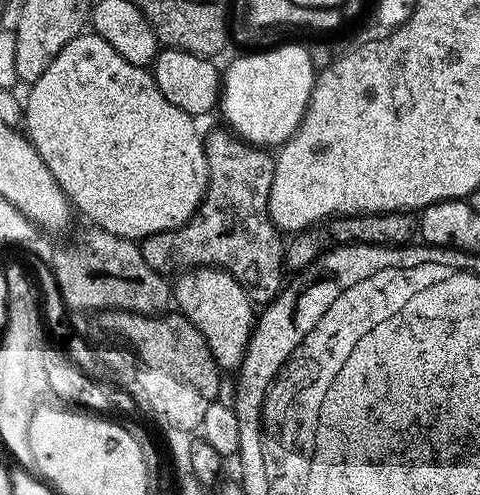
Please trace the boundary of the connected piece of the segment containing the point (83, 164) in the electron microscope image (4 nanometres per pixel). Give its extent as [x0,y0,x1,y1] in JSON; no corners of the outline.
[23,34,209,242]

